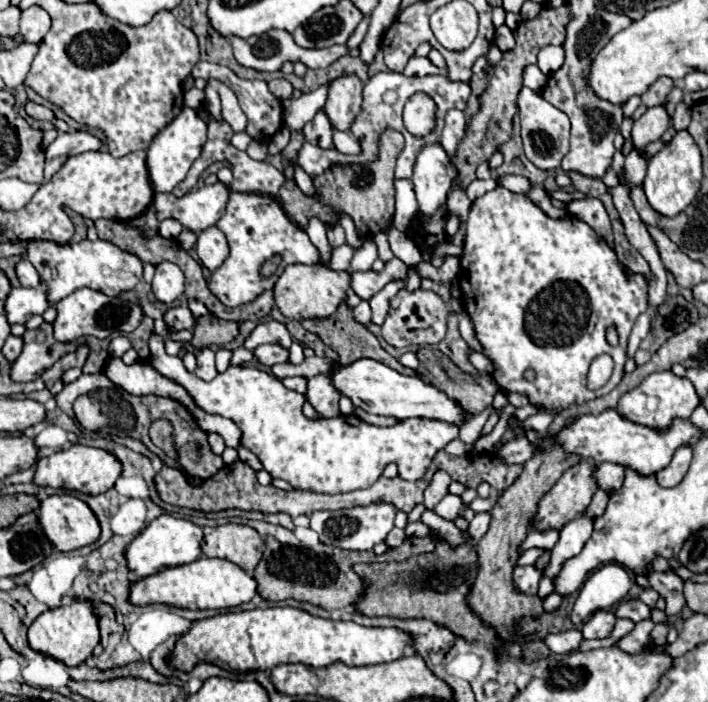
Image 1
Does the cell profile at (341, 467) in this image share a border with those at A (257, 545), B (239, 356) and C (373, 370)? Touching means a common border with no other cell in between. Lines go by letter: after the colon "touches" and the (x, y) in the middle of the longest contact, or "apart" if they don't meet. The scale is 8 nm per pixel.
A: apart
B: touches (240, 365)
C: touches (432, 418)

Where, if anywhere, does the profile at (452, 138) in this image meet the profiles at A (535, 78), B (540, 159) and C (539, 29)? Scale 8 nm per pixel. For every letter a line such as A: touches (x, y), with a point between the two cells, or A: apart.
A: apart
B: apart
C: touches (459, 143)

